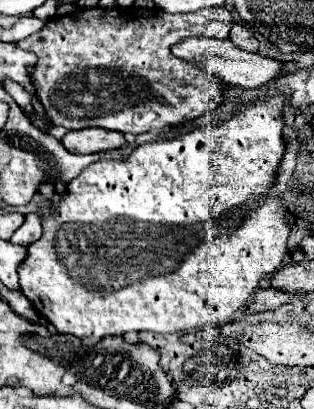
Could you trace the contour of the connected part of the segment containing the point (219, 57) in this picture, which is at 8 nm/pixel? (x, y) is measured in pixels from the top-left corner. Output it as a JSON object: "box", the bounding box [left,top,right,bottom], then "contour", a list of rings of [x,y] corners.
{"box":[172,38,284,90],"contour":[[[190,38],[190,40],[184,40],[180,44],[174,44],[172,46],[172,54],[176,58],[182,58],[182,60],[194,60],[194,62],[202,62],[206,64],[206,68],[220,76],[226,84],[230,86],[238,86],[238,88],[244,88],[244,90],[252,90],[252,88],[258,88],[258,86],[264,86],[266,82],[274,80],[276,76],[280,76],[284,72],[284,64],[280,60],[274,60],[274,58],[266,58],[262,54],[254,54],[254,52],[244,52],[240,48],[236,48],[234,44],[230,44],[230,40],[200,40],[200,38]]]}

